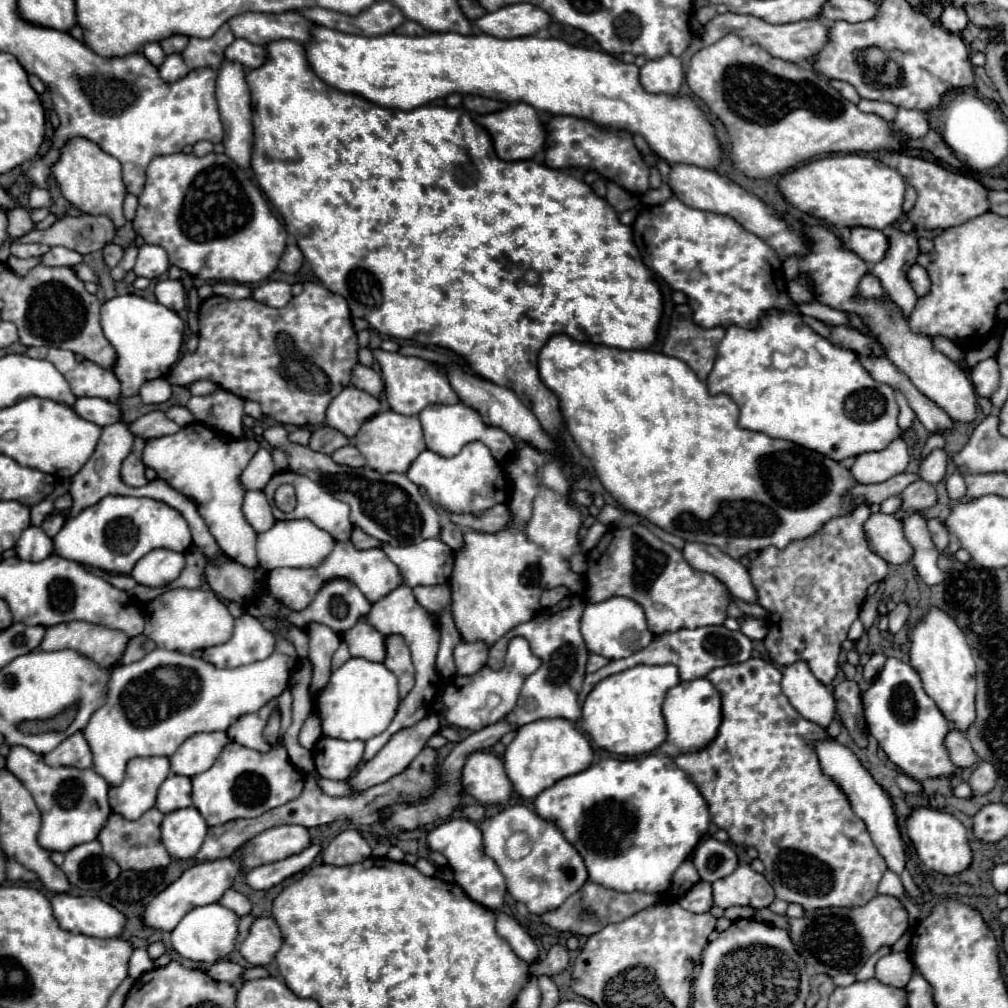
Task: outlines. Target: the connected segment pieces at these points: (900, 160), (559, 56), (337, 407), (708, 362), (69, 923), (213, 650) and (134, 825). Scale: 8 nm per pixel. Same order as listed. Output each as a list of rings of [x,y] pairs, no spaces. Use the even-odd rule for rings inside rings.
[[[880,153],[880,163],[896,169],[906,185],[912,185],[918,193],[916,205],[910,213],[906,213],[908,221],[918,229],[918,231],[944,231],[948,227],[954,225],[962,225],[982,213],[986,213],[990,209],[990,201],[988,201],[988,189],[978,183],[976,179],[952,173],[944,167],[940,167],[938,163],[920,159],[920,157],[910,157],[910,155],[902,155],[902,153]]]
[[[316,23],[310,27],[310,41],[304,47],[308,63],[324,83],[338,91],[360,95],[380,107],[410,111],[412,107],[422,107],[434,99],[444,99],[452,93],[482,95],[504,103],[522,101],[548,115],[574,115],[612,129],[640,133],[648,141],[650,149],[668,163],[688,163],[706,169],[714,169],[720,163],[720,143],[716,139],[716,131],[690,97],[646,93],[638,81],[638,65],[628,65],[604,51],[572,47],[560,39],[498,39],[486,33],[428,33],[422,37],[386,33],[366,37],[342,33]]]
[[[348,385],[328,405],[326,425],[338,429],[340,433],[352,439],[360,429],[360,425],[378,411],[380,411],[380,401],[376,397],[354,385]]]
[[[676,305],[662,351],[688,363],[692,371],[706,381],[716,361],[716,345],[722,341],[724,333],[724,327],[704,329],[696,325],[692,319],[692,309],[688,305]]]
[[[60,893],[52,897],[52,909],[64,931],[102,939],[118,937],[126,921],[120,911],[98,897],[74,897]]]
[[[240,615],[234,623],[232,637],[222,643],[208,647],[202,659],[208,659],[216,667],[242,667],[266,659],[272,653],[272,633],[260,627],[260,621],[250,615]]]
[[[156,809],[146,811],[138,821],[126,821],[122,815],[112,813],[102,827],[98,841],[102,843],[104,855],[110,859],[116,859],[122,871],[148,871],[156,867],[166,867],[170,863],[170,855],[166,853],[162,841],[160,841],[160,823],[162,823],[162,813]]]

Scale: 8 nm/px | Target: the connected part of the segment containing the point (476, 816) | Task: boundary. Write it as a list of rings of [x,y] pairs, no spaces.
[[[466,805],[466,807],[462,807],[462,815],[468,817],[470,821],[474,821],[474,823],[480,823],[484,819],[484,813],[486,813],[484,805]]]

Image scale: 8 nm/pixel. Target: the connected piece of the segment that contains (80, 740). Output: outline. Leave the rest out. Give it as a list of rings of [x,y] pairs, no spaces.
[[[78,731],[78,733],[70,735],[68,739],[64,739],[54,751],[44,755],[44,761],[50,767],[72,765],[72,767],[88,769],[88,767],[92,767],[92,751],[90,751],[84,735]]]

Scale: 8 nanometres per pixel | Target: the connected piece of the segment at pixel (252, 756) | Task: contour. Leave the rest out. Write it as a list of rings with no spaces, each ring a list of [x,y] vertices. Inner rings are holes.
[[[230,741],[208,771],[192,777],[192,805],[200,811],[206,823],[214,827],[234,819],[260,817],[266,811],[296,799],[302,787],[304,775],[290,763],[284,745],[272,741],[272,749],[260,753]]]

